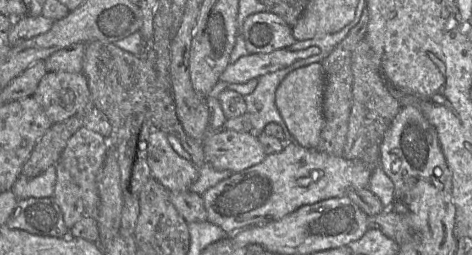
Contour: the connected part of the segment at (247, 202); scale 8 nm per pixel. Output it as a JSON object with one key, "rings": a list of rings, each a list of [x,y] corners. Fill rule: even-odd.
{"rings":[[[291,142],[286,143],[285,147],[281,152],[267,155],[261,163],[243,171],[233,173],[229,178],[224,179],[217,185],[208,189],[202,195],[202,198],[204,200],[205,209],[207,211],[207,221],[219,226],[227,235],[233,235],[234,233],[237,233],[238,231],[243,230],[245,228],[257,226],[270,221],[280,220],[281,218],[289,215],[290,213],[296,211],[302,206],[311,205],[330,198],[341,198],[345,196],[350,190],[368,188],[371,175],[372,171],[363,162],[359,160],[349,160],[343,156],[332,156],[317,149],[307,149],[300,146],[296,142]]]}

